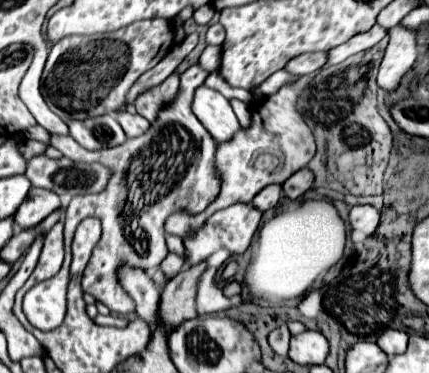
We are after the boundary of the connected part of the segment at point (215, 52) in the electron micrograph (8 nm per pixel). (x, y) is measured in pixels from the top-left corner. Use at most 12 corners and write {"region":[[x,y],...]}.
{"region":[[207,46],[199,64],[217,70],[221,62],[221,46]]}

